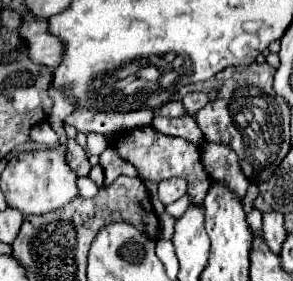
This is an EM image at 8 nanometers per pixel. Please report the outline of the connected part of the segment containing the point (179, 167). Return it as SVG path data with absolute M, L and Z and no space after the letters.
M151 126L145 128L133 128L121 132L119 140L115 142L115 148L119 150L121 158L131 162L139 170L141 180L165 180L167 174L177 174L179 178L185 178L189 184L189 196L193 204L201 204L207 190L209 190L209 176L205 176L205 168L201 168L201 156L199 148L195 144L189 144L187 140L173 138L159 134Z

